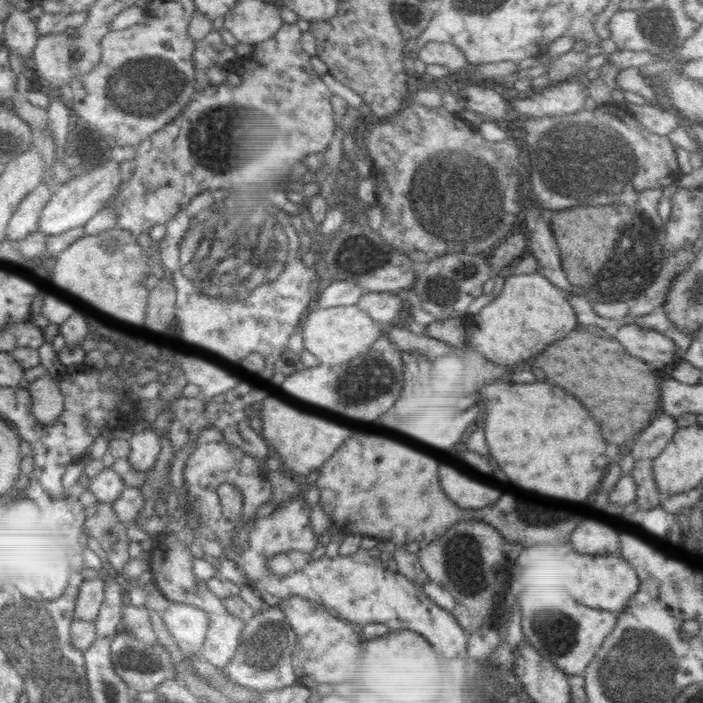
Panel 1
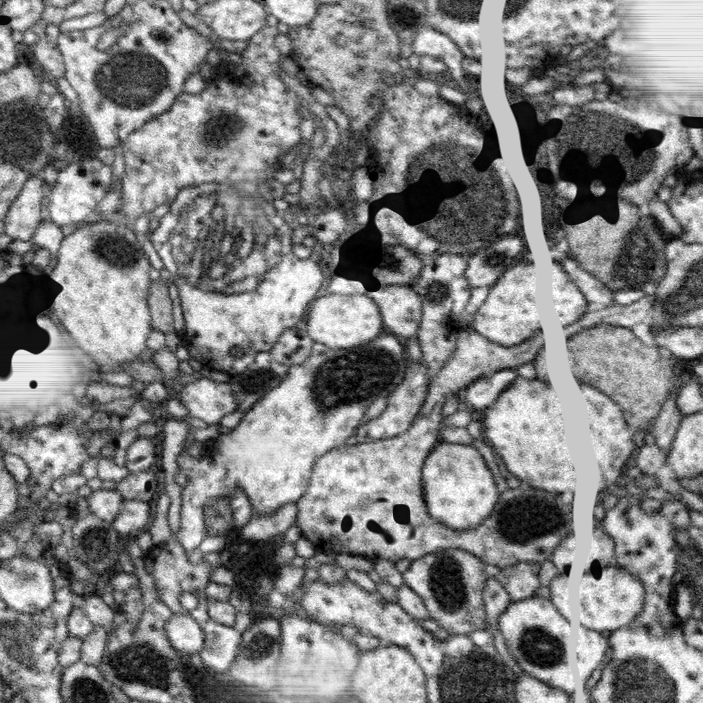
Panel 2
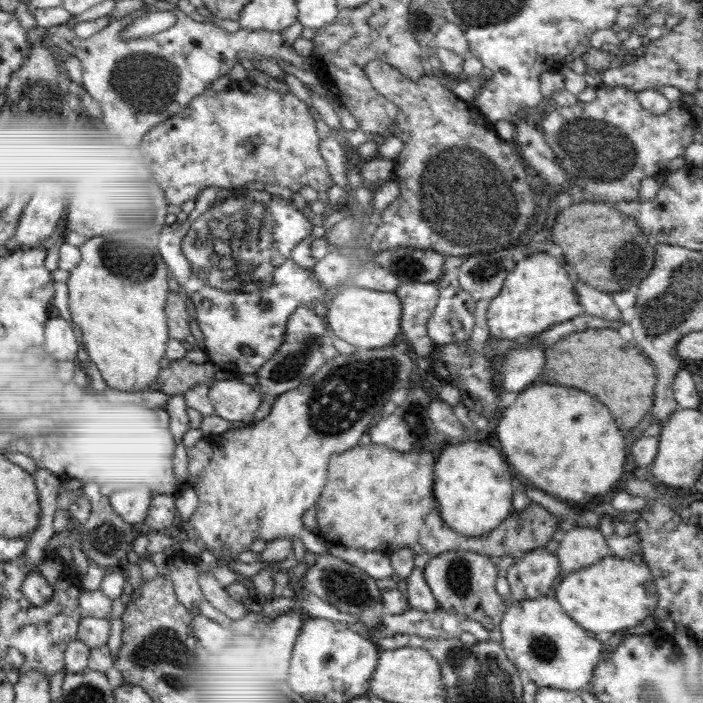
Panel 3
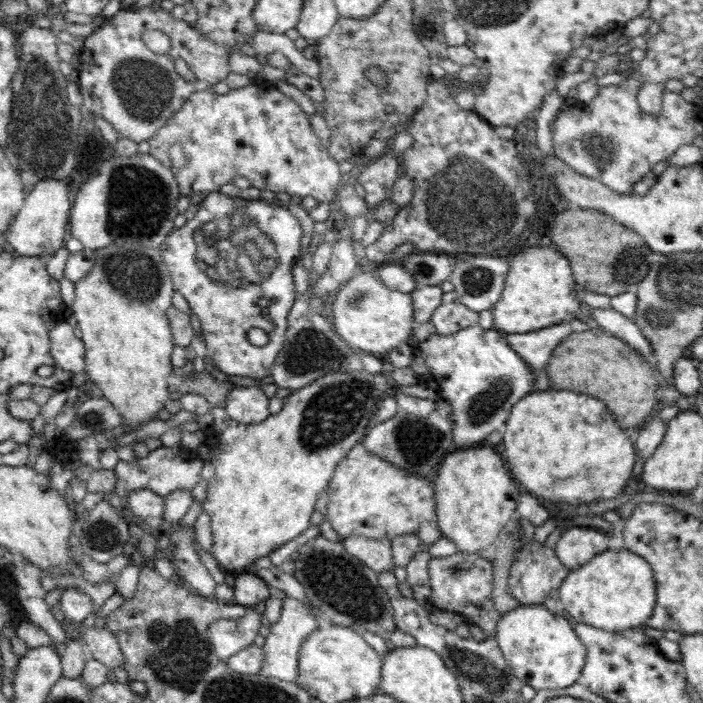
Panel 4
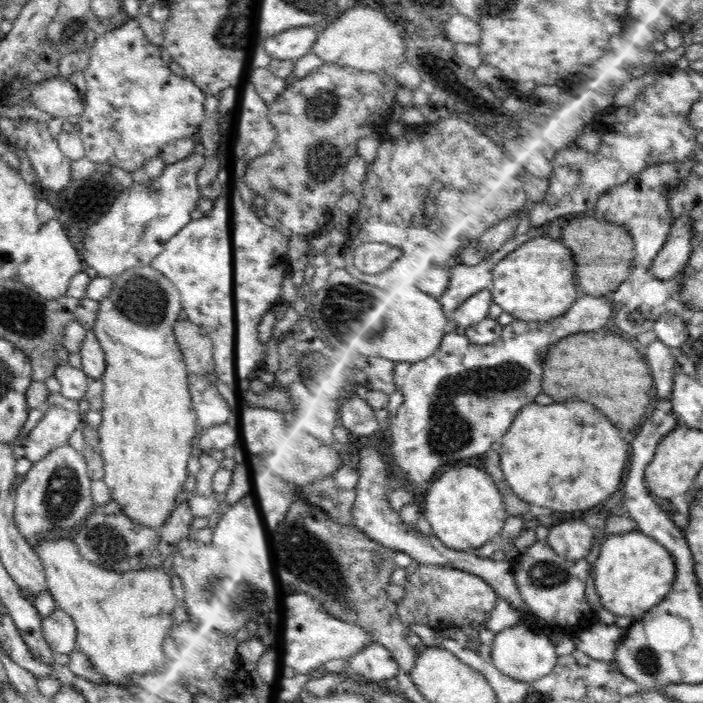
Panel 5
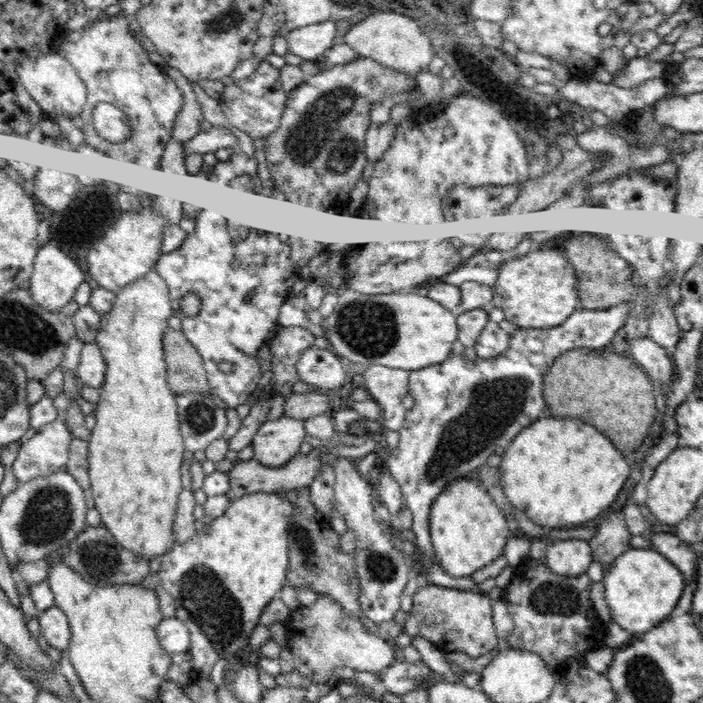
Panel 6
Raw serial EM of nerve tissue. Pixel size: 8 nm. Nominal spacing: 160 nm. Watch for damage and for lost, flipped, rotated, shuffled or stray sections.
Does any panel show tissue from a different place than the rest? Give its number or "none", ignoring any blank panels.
none

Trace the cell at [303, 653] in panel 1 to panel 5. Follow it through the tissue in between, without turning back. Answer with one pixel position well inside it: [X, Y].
[376, 661]

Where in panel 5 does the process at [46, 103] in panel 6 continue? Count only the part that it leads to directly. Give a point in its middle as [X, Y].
[57, 97]

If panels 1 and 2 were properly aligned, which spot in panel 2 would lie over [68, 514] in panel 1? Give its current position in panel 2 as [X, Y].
[52, 528]

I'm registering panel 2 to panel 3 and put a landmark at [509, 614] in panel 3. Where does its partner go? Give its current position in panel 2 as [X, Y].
[500, 615]

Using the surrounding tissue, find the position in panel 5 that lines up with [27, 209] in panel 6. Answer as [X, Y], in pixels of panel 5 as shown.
[30, 205]

